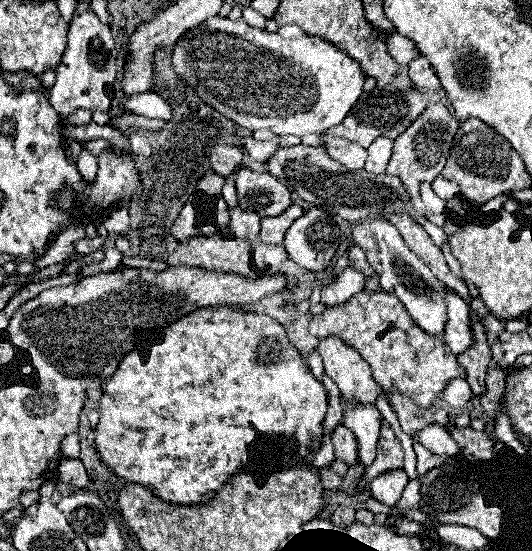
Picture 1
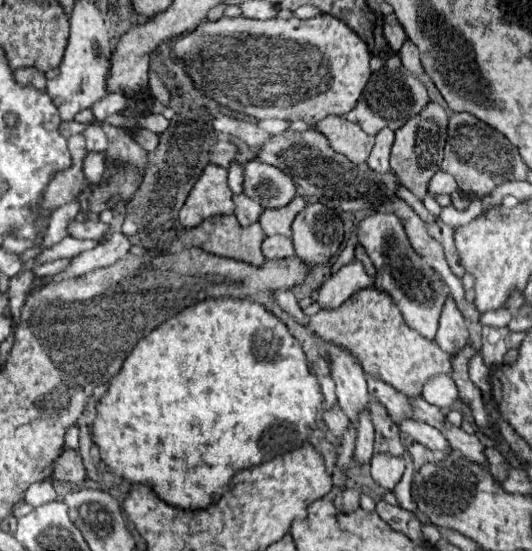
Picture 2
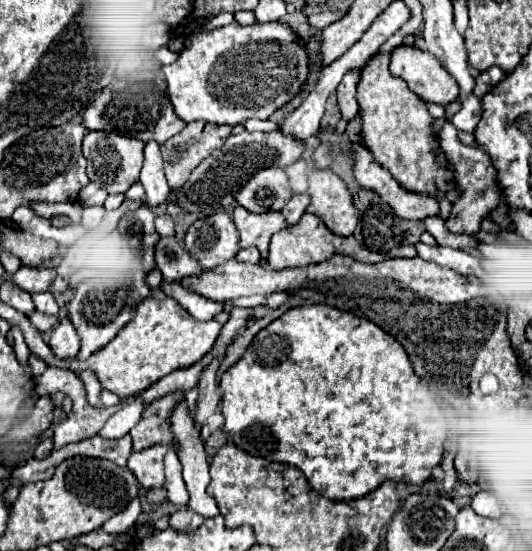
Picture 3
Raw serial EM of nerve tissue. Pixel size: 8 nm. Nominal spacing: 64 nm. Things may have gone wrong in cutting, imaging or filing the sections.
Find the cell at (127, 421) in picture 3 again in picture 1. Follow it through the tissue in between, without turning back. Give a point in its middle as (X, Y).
(436, 439)

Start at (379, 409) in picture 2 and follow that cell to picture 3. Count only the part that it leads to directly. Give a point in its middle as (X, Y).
(153, 428)

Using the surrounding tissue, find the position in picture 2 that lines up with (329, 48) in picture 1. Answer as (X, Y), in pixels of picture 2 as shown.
(339, 27)

